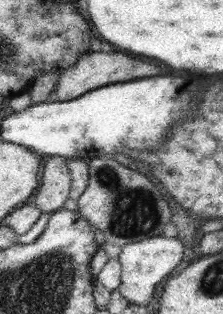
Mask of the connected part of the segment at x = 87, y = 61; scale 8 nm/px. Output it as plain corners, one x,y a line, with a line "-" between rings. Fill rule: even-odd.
88,53
88,57
80,57
80,65
72,65
72,69
59,74
58,85
54,90
52,101
70,101
100,87
124,81
134,81
140,77
154,77
160,75
160,69
156,65
132,59
122,53

